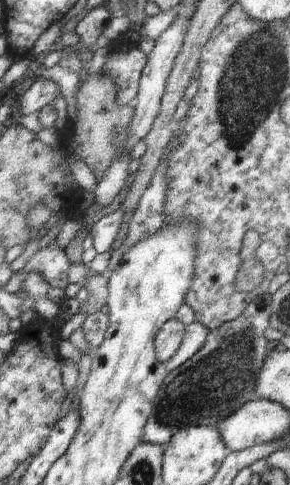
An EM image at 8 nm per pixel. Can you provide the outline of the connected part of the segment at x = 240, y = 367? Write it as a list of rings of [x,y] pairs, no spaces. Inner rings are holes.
[[[262,293],[252,299],[241,315],[209,332],[204,346],[192,358],[167,373],[145,424],[142,433],[144,442],[163,446],[182,427],[215,427],[245,402],[260,399],[255,393],[255,382],[267,352],[273,346],[263,335],[264,330],[270,327],[272,295]]]

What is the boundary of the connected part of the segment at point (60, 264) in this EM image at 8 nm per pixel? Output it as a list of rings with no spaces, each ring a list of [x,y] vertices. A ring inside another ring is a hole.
[[[53,241],[49,246],[38,250],[20,271],[26,274],[38,272],[50,287],[64,289],[69,284],[67,281],[69,263],[65,251],[58,249]]]

